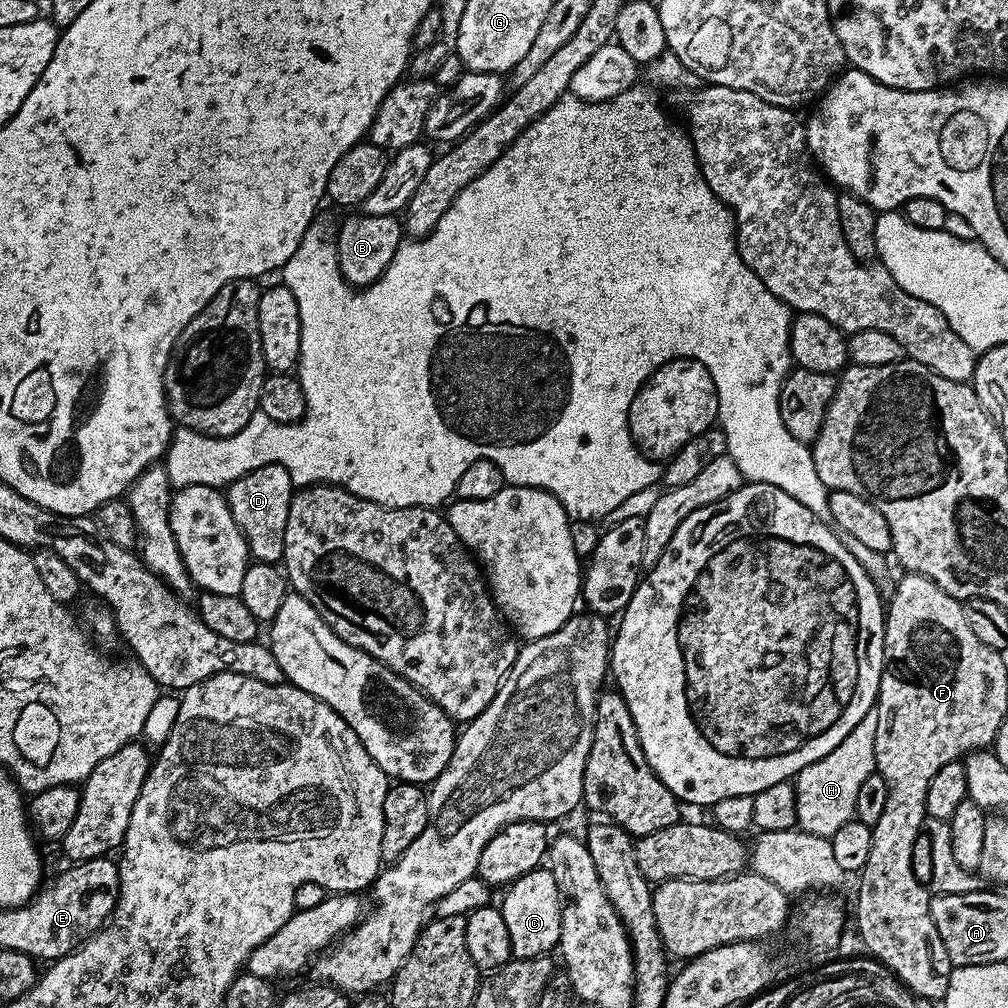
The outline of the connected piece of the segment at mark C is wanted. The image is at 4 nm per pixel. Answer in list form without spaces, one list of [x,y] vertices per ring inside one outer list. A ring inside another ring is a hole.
[[[541,866],[530,870],[522,878],[507,885],[504,904],[499,905],[502,918],[506,918],[506,931],[510,933],[510,946],[515,959],[549,955],[560,943],[560,891],[554,882],[552,869]]]

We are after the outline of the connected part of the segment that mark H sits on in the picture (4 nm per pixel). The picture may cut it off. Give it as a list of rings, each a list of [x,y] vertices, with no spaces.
[[[873,708],[846,738],[842,738],[842,742],[838,742],[838,746],[834,746],[834,750],[830,750],[830,754],[826,754],[826,758],[818,758],[818,762],[806,766],[794,777],[796,824],[800,830],[831,838],[835,832],[842,830],[842,826],[846,826],[848,820],[855,817],[858,790],[862,782],[866,782],[866,778],[870,778],[870,774],[876,771],[874,735],[877,733],[877,726],[878,712]]]

